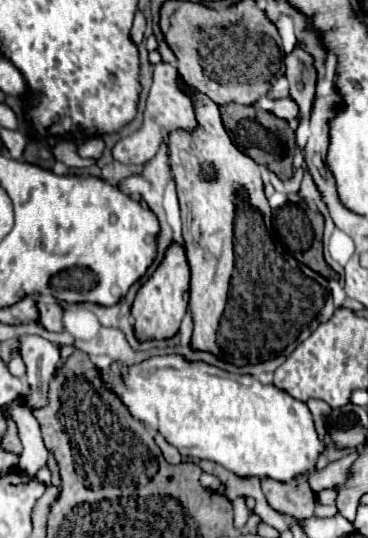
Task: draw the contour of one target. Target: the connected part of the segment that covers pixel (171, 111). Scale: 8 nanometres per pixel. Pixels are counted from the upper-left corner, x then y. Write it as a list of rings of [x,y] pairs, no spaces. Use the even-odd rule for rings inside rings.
[[[159,62],[155,66],[155,76],[153,76],[153,86],[149,90],[147,96],[147,104],[145,104],[145,114],[143,114],[143,124],[137,132],[121,138],[113,148],[111,148],[111,156],[123,164],[145,164],[147,160],[151,160],[157,150],[159,144],[167,140],[167,134],[175,128],[183,128],[183,130],[193,130],[197,126],[195,114],[193,114],[193,106],[191,100],[177,90],[177,70],[175,66],[167,66],[163,62]]]

